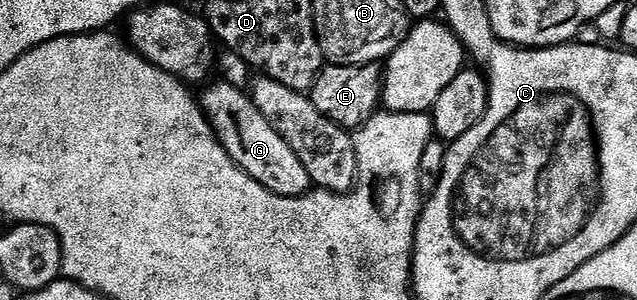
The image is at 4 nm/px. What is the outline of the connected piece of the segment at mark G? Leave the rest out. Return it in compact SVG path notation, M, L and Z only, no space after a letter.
M222 82L208 83L201 92L201 103L207 120L211 123L211 129L217 134L221 146L233 158L253 182L261 182L265 190L269 190L278 196L285 198L297 198L312 191L313 185L309 178L309 170L305 170L301 158L293 154L289 142L265 122L265 114L257 110L257 106L251 101L250 95L244 89L237 86L229 86Z

